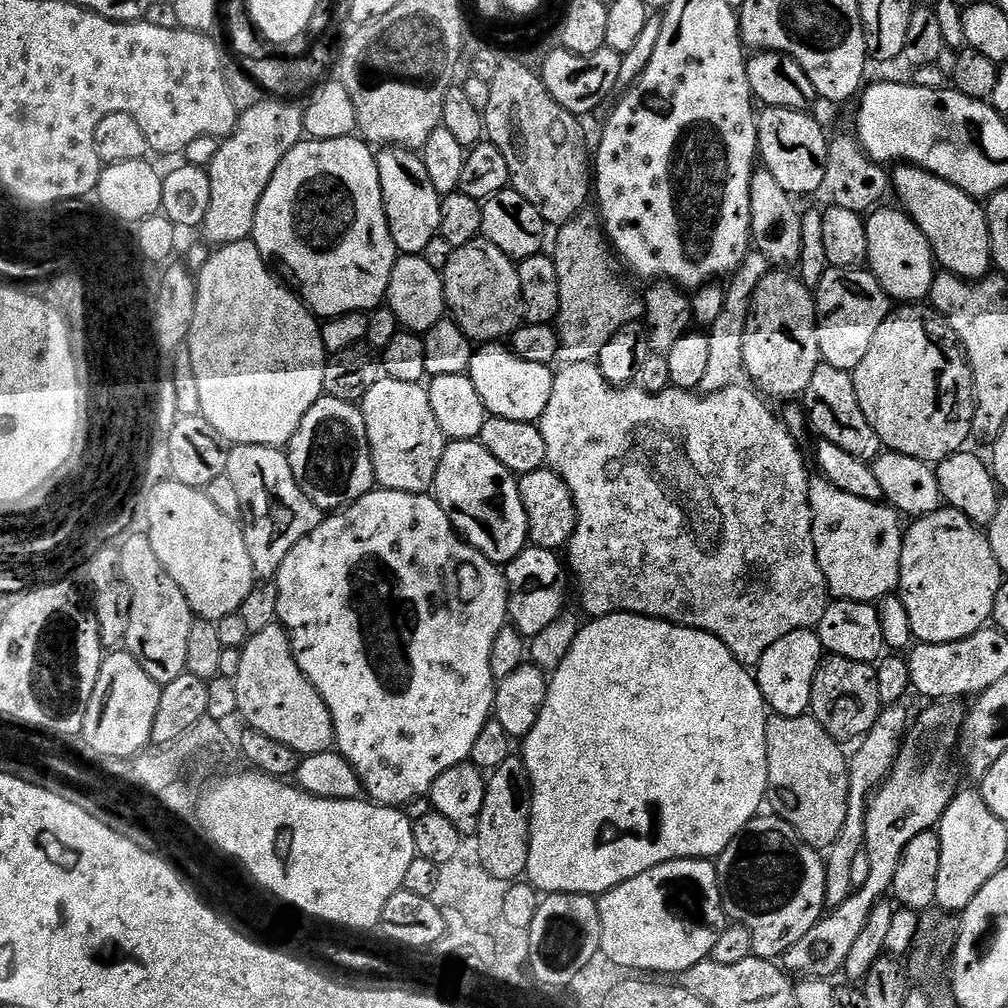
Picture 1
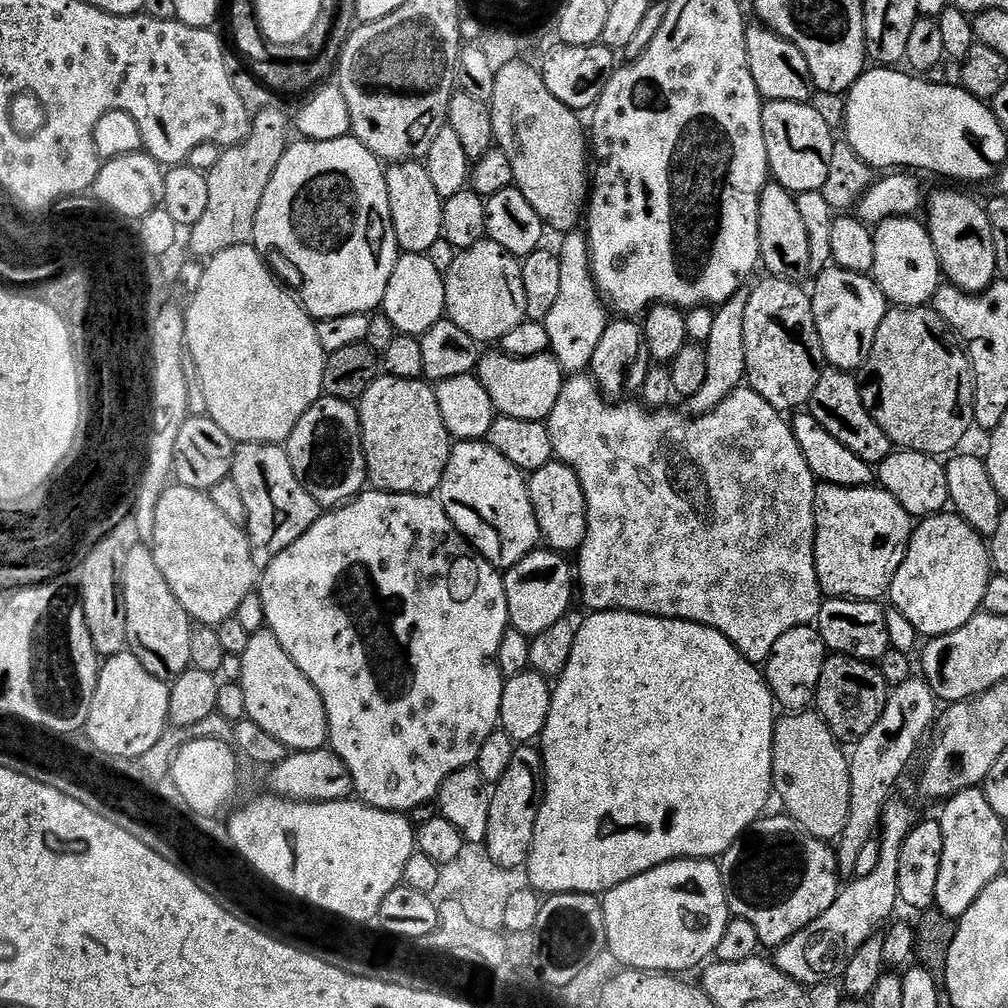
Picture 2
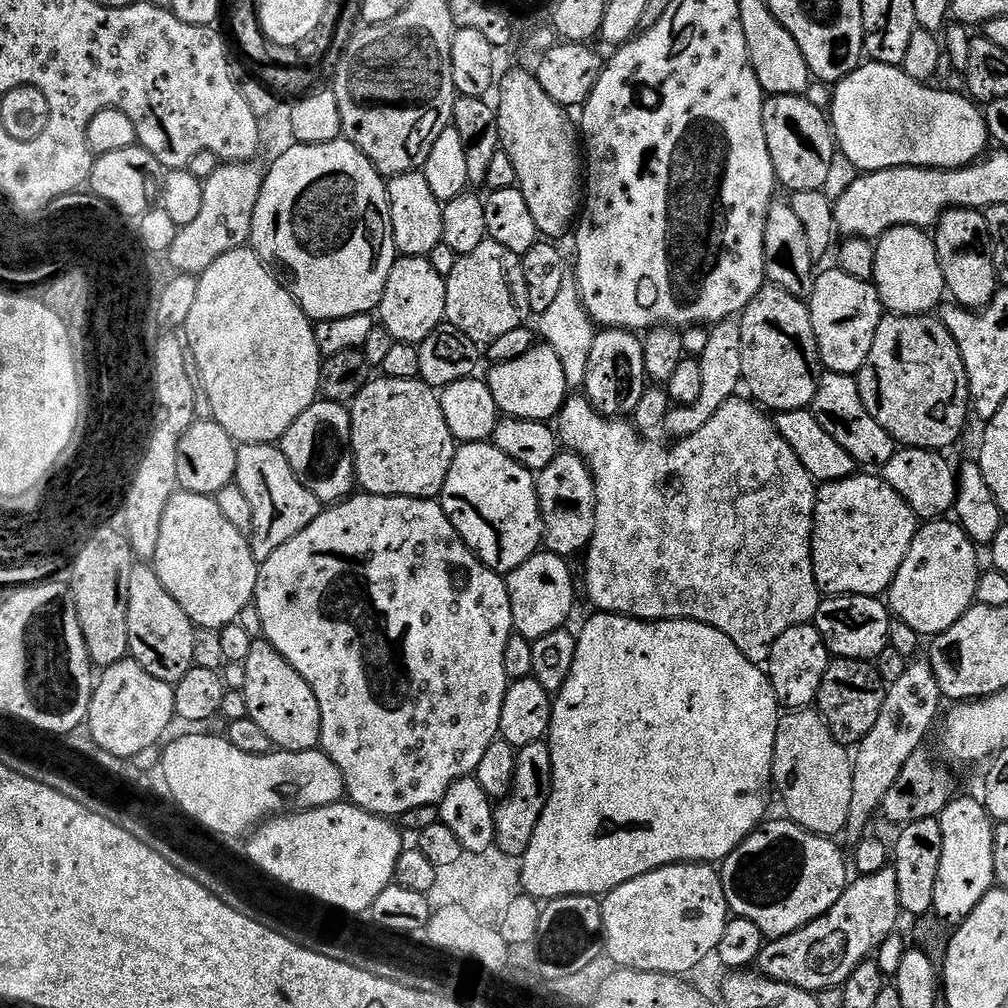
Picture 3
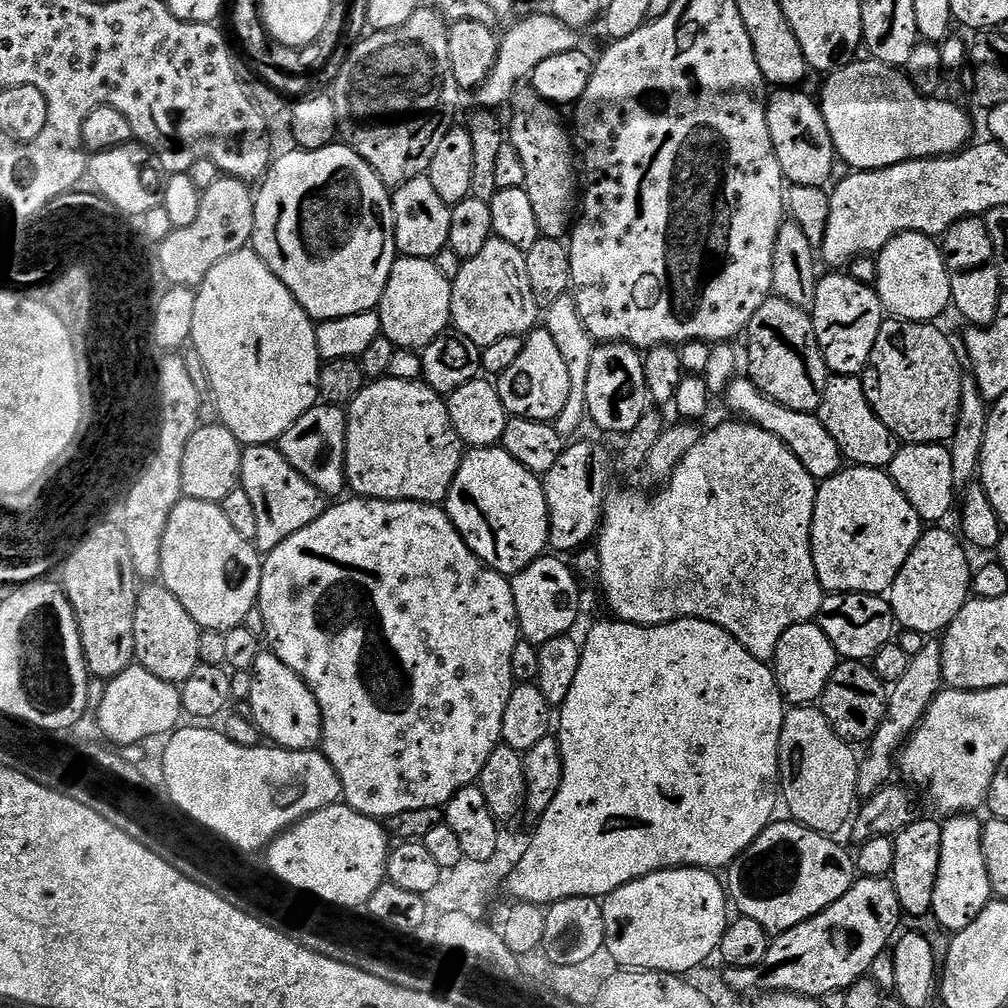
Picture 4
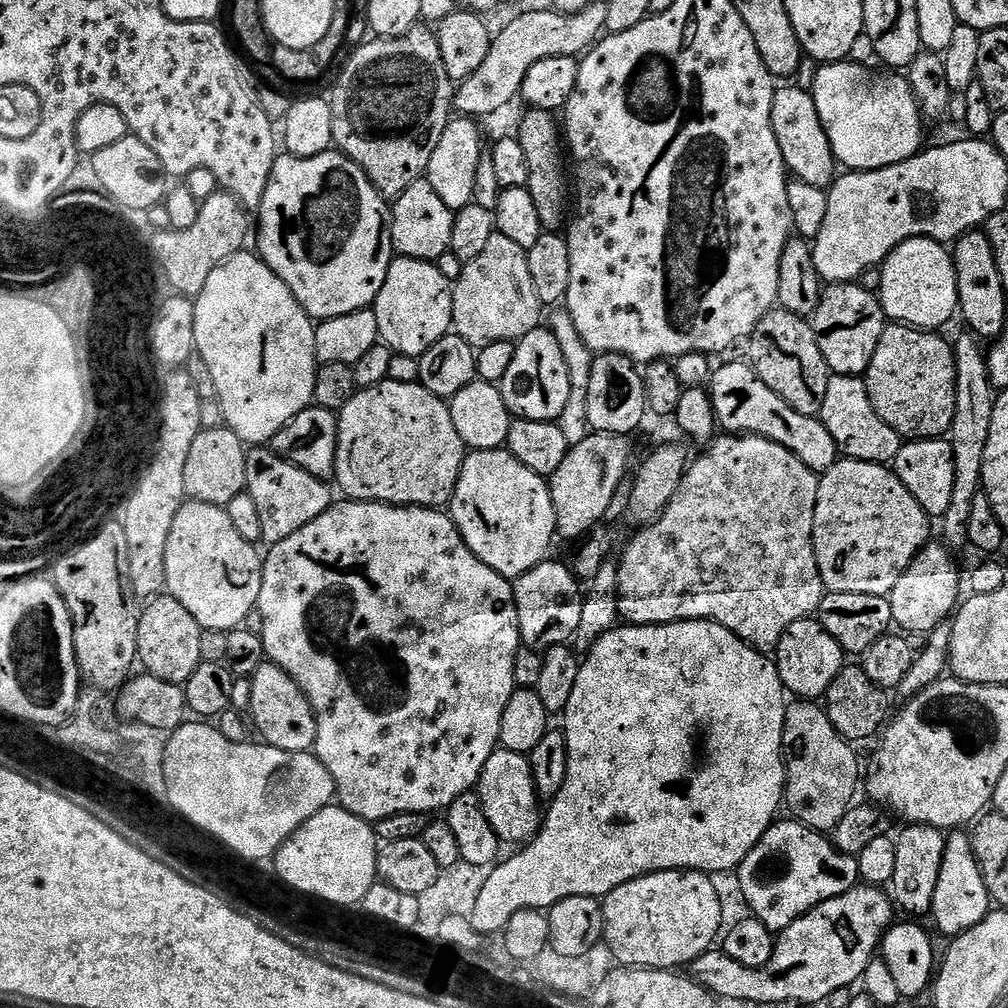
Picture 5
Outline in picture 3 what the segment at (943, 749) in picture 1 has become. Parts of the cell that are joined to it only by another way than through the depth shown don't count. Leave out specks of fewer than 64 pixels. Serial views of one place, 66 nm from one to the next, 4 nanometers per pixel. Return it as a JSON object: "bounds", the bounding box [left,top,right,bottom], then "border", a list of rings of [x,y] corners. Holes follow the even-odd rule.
{"bounds":[758,867,902,994],"border":[[[895,867],[883,868],[878,874],[860,876],[849,883],[842,898],[838,898],[838,902],[834,902],[834,906],[830,906],[826,914],[822,914],[806,927],[799,928],[794,934],[768,940],[758,961],[759,971],[778,983],[788,983],[813,994],[819,994],[827,988],[841,987],[855,968],[869,959],[887,936],[897,931],[896,923],[899,922],[900,916],[902,917],[902,909],[898,902],[898,878]]]}

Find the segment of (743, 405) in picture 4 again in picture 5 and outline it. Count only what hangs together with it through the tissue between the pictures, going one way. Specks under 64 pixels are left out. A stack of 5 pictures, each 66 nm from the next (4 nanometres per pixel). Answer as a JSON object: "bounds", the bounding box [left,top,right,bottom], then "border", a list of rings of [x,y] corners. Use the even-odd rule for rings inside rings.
{"bounds":[710,363,841,474],"border":[[[751,363],[724,364],[721,368],[719,365],[712,373],[710,395],[716,411],[716,423],[725,433],[761,436],[778,442],[817,474],[830,470],[830,466],[841,459],[834,438],[830,438],[830,430],[826,430],[823,422],[815,416],[798,414],[794,406],[782,402],[782,398],[778,398],[762,378],[758,378]]]}

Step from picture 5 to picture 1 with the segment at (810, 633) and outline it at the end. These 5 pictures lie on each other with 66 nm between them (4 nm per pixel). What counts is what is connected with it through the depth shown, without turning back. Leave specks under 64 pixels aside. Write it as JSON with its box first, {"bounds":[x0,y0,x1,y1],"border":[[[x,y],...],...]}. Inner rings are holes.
{"bounds":[754,628,826,716],"border":[[[803,628],[778,638],[754,669],[757,686],[762,690],[764,703],[778,716],[803,716],[811,709],[814,678],[826,653],[820,641],[819,631]]]}

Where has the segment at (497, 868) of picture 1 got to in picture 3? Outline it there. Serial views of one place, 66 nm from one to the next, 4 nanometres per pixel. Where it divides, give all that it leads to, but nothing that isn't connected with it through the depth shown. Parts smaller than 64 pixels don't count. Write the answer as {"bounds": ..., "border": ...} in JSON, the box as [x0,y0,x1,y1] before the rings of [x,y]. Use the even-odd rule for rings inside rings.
{"bounds":[495,740,552,857],"border":[[[544,740],[530,742],[530,746],[522,746],[516,753],[516,769],[512,779],[512,788],[508,795],[495,805],[496,842],[495,847],[505,857],[523,857],[530,846],[530,838],[534,838],[534,826],[538,826],[538,818],[542,818],[542,810],[546,810],[546,802],[552,789],[552,763],[550,750]]]}

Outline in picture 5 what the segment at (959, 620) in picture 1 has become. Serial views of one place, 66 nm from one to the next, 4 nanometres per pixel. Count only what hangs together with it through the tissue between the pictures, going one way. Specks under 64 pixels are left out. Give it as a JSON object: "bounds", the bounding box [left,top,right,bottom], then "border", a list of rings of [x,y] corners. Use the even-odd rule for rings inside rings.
{"bounds":[887,542,962,634],"border":[[[929,542],[918,553],[914,562],[902,574],[902,578],[898,578],[894,590],[887,595],[892,622],[897,629],[908,634],[929,634],[939,623],[947,621],[955,613],[962,600],[960,568],[955,559],[957,560],[957,557],[940,542]]]}

